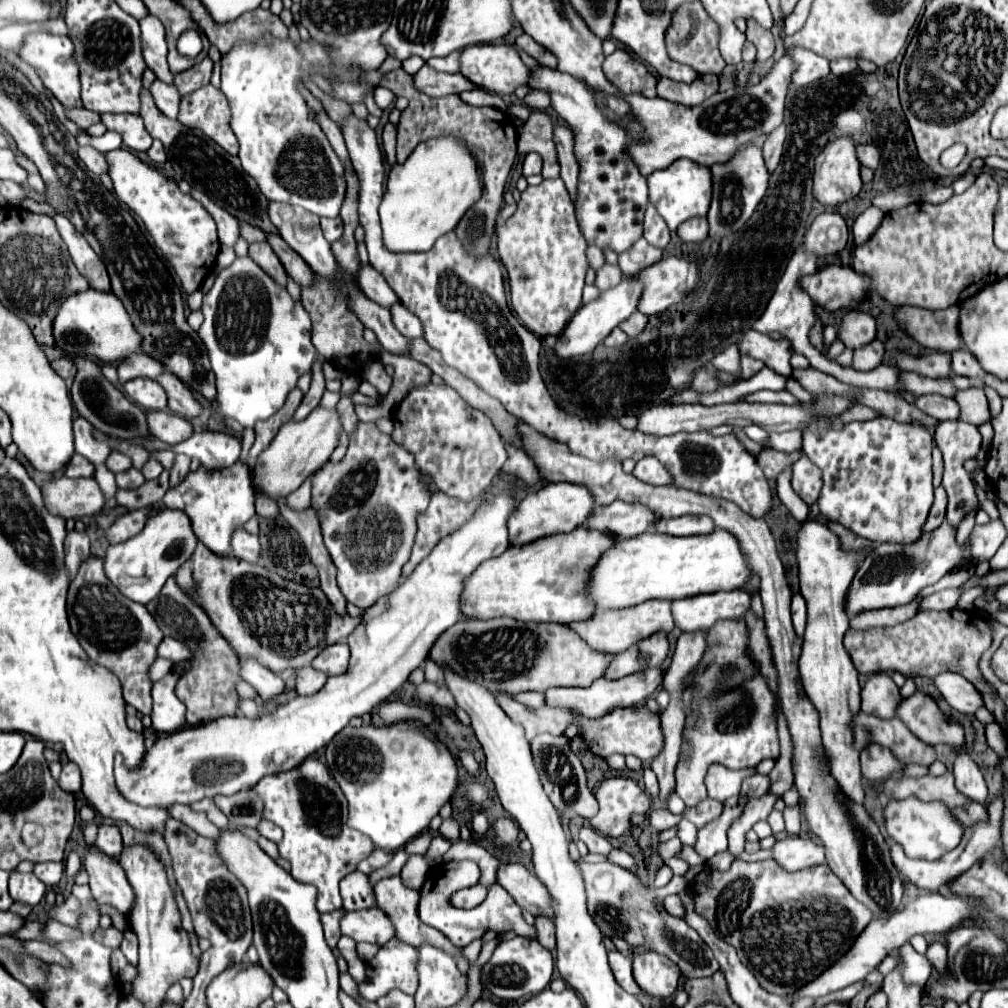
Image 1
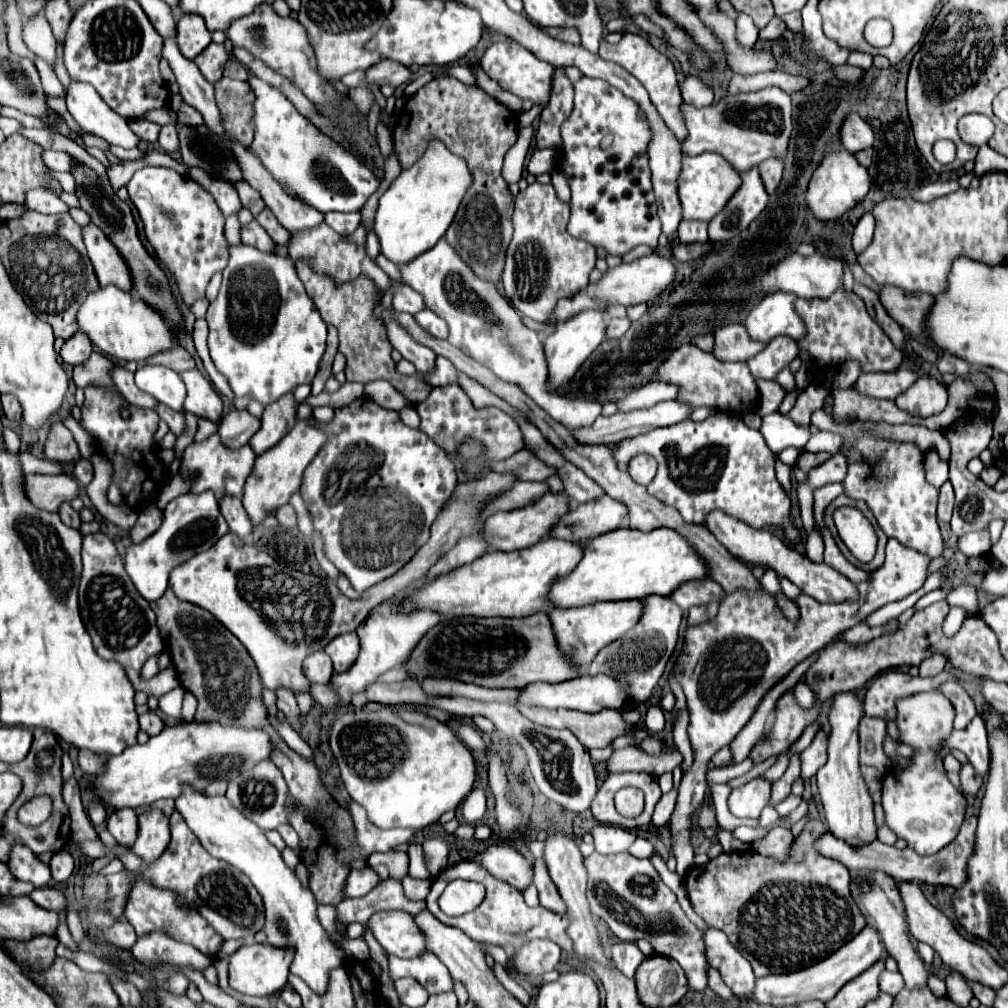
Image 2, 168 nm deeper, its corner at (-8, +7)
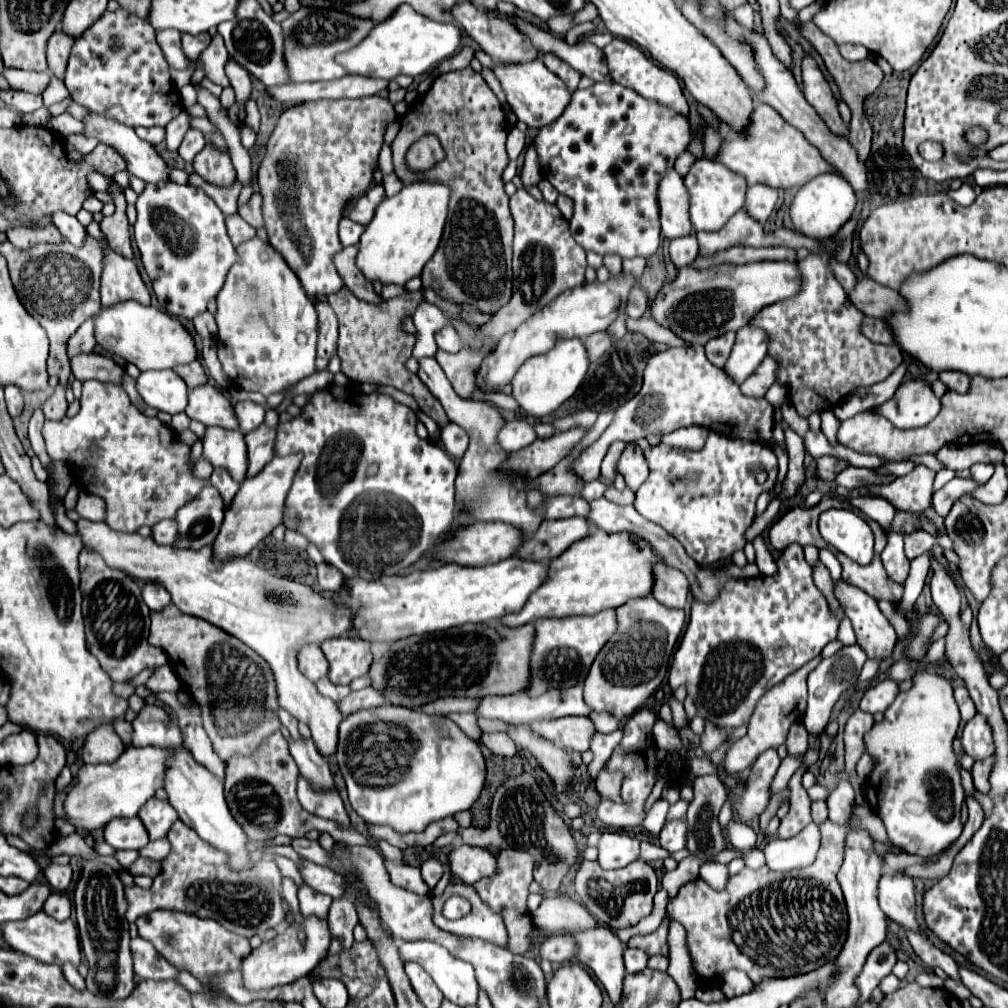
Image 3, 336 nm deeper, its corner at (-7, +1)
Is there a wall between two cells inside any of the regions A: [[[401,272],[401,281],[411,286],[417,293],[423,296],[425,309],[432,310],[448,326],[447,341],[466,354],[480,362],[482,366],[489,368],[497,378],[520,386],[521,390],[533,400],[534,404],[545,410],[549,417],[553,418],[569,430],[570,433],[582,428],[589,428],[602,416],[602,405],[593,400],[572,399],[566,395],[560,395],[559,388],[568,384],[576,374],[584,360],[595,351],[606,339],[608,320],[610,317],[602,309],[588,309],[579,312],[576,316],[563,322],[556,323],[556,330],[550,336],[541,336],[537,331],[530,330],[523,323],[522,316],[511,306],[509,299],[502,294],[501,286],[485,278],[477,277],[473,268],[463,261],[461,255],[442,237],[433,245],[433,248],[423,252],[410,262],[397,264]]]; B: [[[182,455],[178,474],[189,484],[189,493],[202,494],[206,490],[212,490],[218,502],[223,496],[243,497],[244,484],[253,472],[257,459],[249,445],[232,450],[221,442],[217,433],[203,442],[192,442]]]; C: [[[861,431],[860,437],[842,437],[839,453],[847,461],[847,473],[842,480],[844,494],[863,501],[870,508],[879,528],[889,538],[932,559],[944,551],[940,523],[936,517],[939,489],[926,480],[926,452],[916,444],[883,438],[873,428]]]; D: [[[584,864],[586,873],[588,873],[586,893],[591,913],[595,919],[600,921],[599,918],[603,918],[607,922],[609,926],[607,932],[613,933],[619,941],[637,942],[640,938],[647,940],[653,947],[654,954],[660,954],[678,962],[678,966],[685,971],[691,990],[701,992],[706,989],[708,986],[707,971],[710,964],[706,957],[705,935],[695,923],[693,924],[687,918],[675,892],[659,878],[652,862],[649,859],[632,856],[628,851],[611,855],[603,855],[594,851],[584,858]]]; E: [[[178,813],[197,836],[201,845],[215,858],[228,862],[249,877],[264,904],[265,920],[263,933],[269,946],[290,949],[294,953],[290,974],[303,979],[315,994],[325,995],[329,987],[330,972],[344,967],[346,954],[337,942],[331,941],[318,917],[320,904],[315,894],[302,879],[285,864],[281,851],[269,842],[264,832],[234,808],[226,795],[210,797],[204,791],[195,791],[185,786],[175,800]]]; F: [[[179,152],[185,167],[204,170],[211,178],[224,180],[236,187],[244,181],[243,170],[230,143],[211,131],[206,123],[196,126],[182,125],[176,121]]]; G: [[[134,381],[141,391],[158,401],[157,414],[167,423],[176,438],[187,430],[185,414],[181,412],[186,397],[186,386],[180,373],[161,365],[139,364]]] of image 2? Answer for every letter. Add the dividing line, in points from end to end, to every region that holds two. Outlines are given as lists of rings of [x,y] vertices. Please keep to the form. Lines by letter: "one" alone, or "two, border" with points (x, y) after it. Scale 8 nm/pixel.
A: two, border (543, 337), (542, 346), (548, 369), (547, 382), (551, 388), (556, 390)
B: one
C: one
D: one
E: one
F: one
G: two, border (158, 403), (164, 403), (170, 408), (180, 411)

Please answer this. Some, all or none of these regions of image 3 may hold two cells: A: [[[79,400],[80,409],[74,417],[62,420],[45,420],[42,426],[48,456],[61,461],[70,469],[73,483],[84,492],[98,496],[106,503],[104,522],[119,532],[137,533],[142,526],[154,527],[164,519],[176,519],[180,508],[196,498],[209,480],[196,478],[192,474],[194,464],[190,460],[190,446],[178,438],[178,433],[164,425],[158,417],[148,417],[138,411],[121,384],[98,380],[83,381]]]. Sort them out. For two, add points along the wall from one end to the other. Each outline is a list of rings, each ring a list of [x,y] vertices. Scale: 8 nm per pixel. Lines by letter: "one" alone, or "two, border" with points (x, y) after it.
A: one

